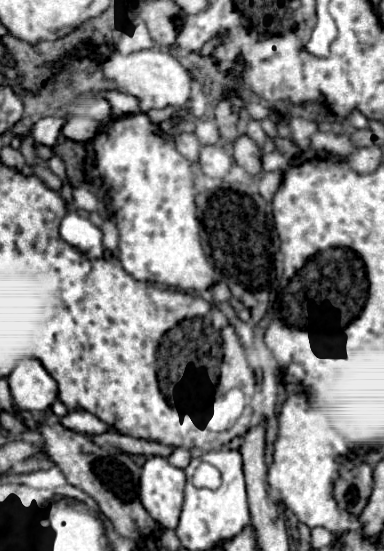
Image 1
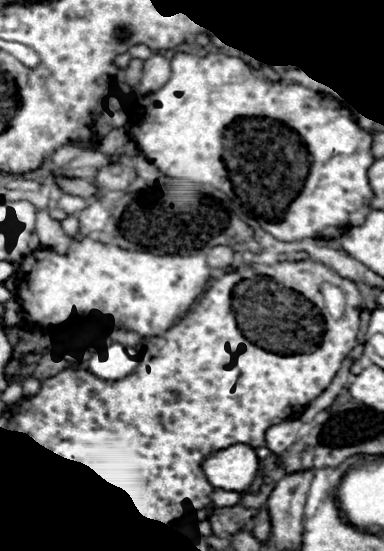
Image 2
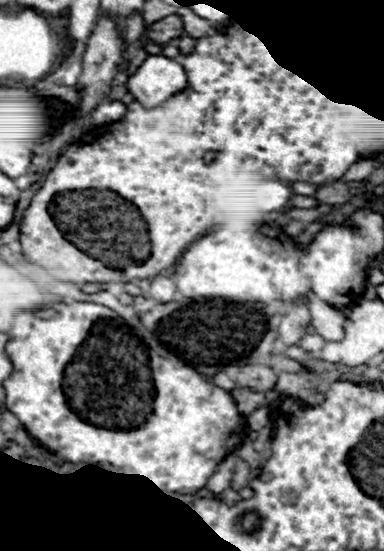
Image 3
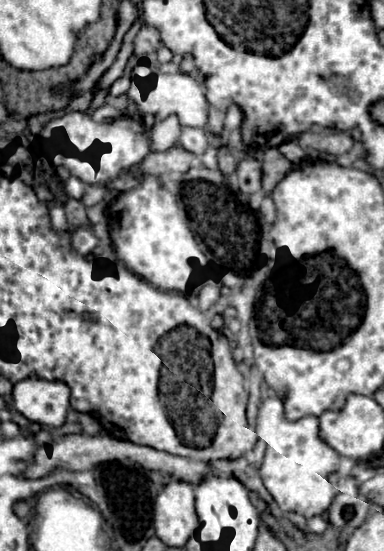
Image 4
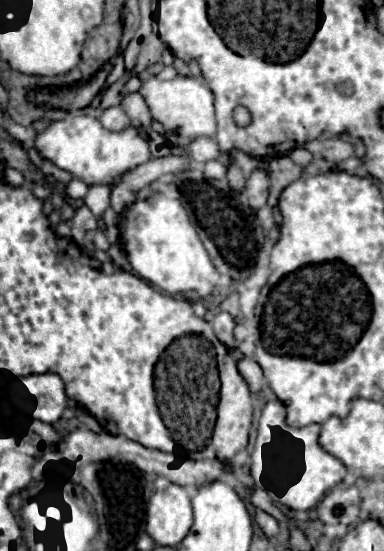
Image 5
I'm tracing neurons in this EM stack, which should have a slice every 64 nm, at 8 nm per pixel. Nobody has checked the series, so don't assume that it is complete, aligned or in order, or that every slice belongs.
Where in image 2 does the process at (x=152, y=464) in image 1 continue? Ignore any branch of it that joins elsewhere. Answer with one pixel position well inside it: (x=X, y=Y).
(x=373, y=386)

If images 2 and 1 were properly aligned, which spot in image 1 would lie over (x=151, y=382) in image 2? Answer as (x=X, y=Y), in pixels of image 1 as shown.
(x=78, y=281)

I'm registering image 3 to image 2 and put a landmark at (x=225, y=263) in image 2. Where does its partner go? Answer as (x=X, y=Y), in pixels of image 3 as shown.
(x=159, y=287)

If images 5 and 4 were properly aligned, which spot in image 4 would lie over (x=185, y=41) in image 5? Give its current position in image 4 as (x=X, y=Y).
(x=178, y=37)

